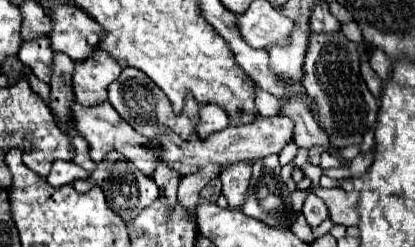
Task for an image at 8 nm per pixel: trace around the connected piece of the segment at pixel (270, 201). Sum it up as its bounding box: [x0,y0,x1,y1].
[242,154,292,228]

